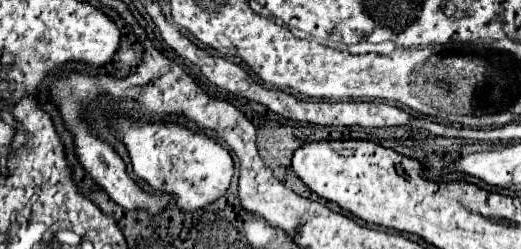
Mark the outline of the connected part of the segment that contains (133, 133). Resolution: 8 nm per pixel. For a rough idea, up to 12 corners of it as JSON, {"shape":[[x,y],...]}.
{"shape":[[116,114],[134,172],[182,212],[226,194],[234,162],[204,134]]}

